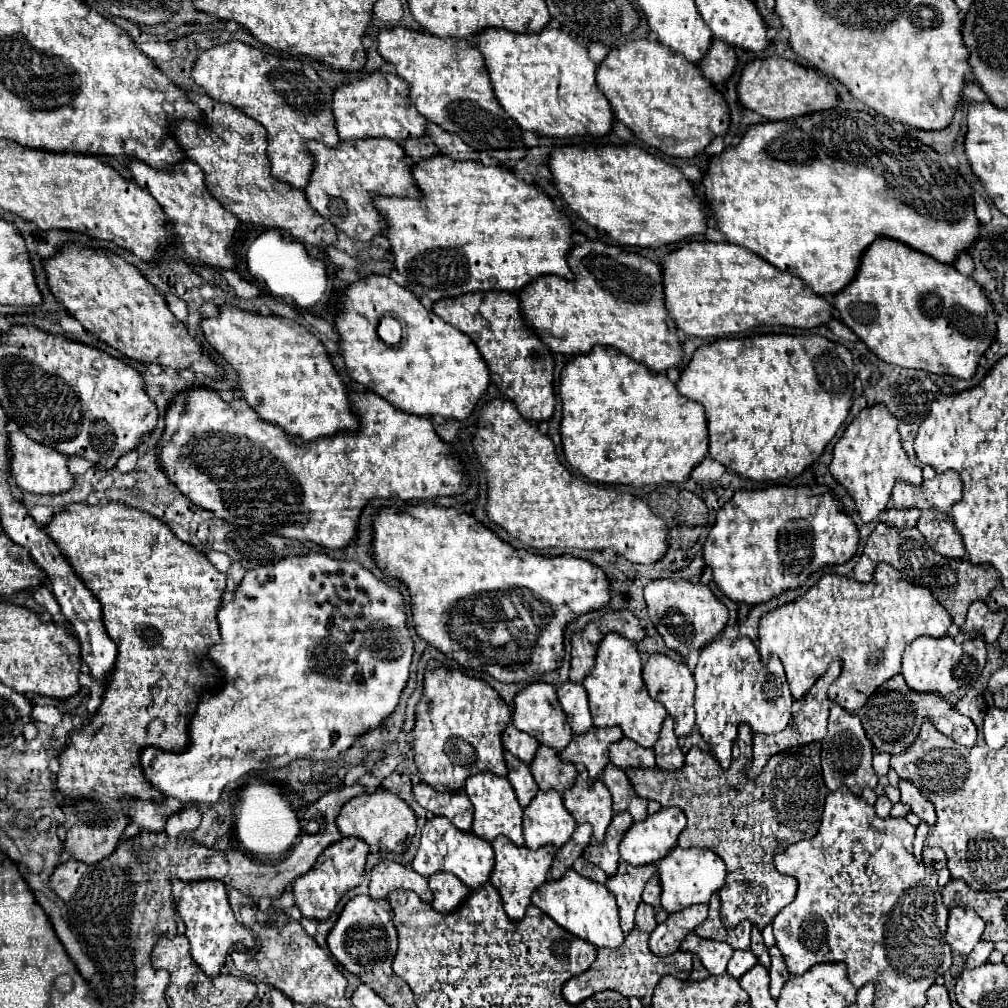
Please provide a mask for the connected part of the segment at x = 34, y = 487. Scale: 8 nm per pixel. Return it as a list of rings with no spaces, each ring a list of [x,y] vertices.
[[[21,430],[9,434],[9,446],[11,446],[11,480],[15,480],[15,484],[21,490],[33,494],[65,494],[73,488],[75,476],[67,468],[67,458],[57,450],[33,442]]]

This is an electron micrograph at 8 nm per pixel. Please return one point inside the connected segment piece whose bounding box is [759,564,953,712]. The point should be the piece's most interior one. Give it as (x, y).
(867, 626)

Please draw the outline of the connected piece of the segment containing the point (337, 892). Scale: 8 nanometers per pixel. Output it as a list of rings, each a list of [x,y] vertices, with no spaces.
[[[341,838],[329,850],[323,850],[317,856],[317,862],[309,870],[309,874],[303,874],[293,882],[293,894],[295,894],[295,904],[301,910],[303,918],[325,922],[331,918],[335,906],[339,900],[355,886],[363,882],[365,874],[365,862],[367,862],[369,846],[361,842],[359,838]]]

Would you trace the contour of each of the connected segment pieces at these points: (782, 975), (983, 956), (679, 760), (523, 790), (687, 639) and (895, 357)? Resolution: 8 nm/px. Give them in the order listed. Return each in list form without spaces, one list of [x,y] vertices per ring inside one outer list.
[[[777,946],[769,948],[769,956],[771,956],[771,968],[769,968],[769,976],[771,976],[771,996],[777,1000],[783,984],[789,980],[789,972],[785,970],[785,960],[783,960],[783,954],[779,952]]]
[[[981,940],[981,942],[973,948],[973,952],[967,956],[965,968],[971,970],[971,968],[977,968],[977,966],[985,964],[987,958],[989,958],[989,954],[991,954],[991,950],[993,950],[993,942],[985,942],[985,940]]]
[[[665,718],[663,728],[661,728],[661,738],[657,740],[657,746],[653,748],[657,754],[657,768],[659,770],[667,770],[667,772],[675,772],[681,770],[685,764],[685,756],[679,750],[677,744],[677,736],[673,732],[673,718]]]
[[[505,750],[505,762],[507,762],[507,768],[509,768],[507,780],[509,780],[511,786],[515,788],[515,794],[517,794],[519,804],[521,804],[523,808],[527,808],[527,806],[531,804],[531,800],[537,796],[539,786],[537,786],[537,782],[533,780],[529,766],[525,766],[525,762],[521,762],[519,758],[515,758],[515,756],[509,754],[507,750]]]
[[[653,580],[645,586],[647,614],[663,638],[665,646],[685,660],[689,652],[701,650],[713,642],[713,638],[723,632],[729,614],[727,608],[713,596],[713,592],[703,584],[691,584],[687,580]]]
[[[875,240],[857,270],[855,280],[835,294],[835,314],[883,362],[933,374],[969,380],[979,358],[997,340],[997,318],[981,286],[897,240]]]

